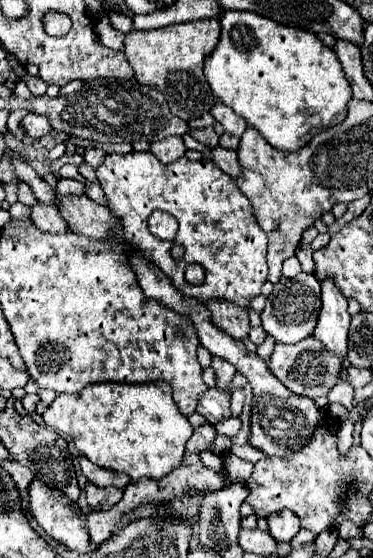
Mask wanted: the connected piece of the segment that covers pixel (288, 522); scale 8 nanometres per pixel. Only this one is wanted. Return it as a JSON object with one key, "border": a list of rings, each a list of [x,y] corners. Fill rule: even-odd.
{"border":[[[289,510],[275,512],[267,520],[269,520],[269,534],[277,542],[291,542],[295,538],[295,534],[299,532],[299,528],[301,528],[297,516]]]}

